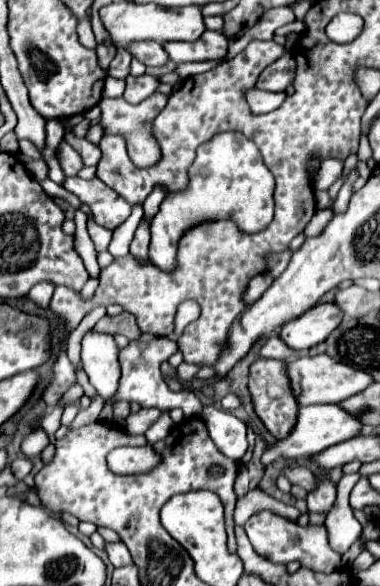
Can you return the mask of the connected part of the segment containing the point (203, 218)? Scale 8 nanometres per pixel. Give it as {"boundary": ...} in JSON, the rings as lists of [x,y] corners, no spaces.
{"boundary":[[[238,131],[214,135],[214,139],[198,147],[196,159],[188,169],[188,185],[182,191],[168,193],[150,225],[150,259],[162,271],[174,269],[178,241],[192,225],[232,221],[244,233],[266,229],[274,213],[274,177],[250,139]]]}

